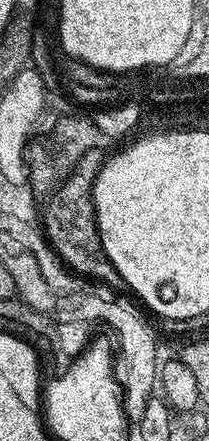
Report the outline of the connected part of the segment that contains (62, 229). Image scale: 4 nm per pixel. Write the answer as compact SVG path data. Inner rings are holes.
M88 149L55 194L44 204L41 229L52 252L76 276L83 275L107 283L113 289L123 289L126 284L118 268L111 263L102 245L94 213L93 185L98 172L107 160L104 149Z

